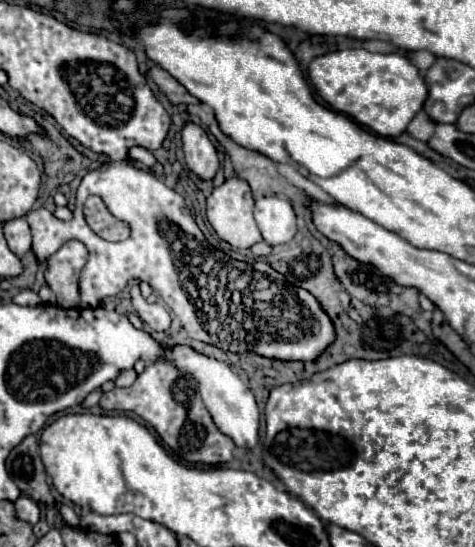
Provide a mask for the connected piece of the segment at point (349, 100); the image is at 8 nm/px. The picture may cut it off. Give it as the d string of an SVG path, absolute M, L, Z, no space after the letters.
M365 48L327 52L313 58L309 64L309 78L317 88L317 94L333 110L351 116L355 122L369 126L385 138L403 134L427 98L427 86L417 66L407 56L397 52L381 54Z

